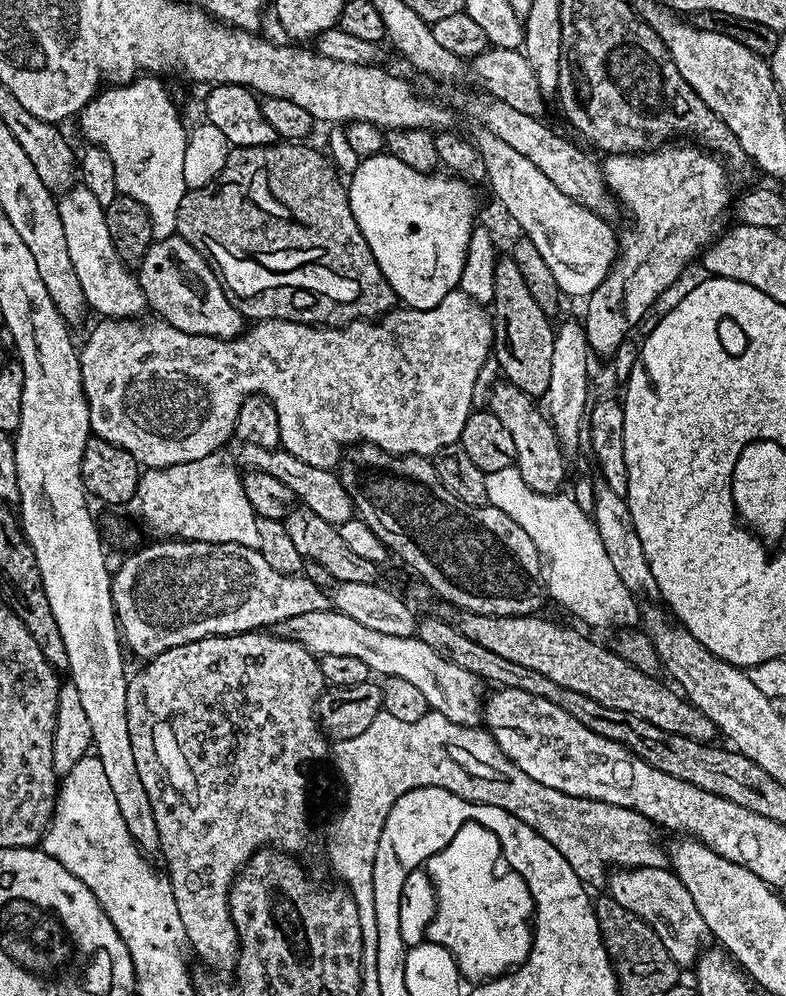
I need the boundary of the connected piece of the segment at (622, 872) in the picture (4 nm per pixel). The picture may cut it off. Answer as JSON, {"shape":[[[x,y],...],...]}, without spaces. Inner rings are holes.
{"shape":[[[667,867],[659,868],[622,868],[613,871],[613,876],[607,877],[607,895],[618,902],[618,906],[626,906],[630,914],[638,914],[662,938],[662,946],[670,954],[677,966],[695,965],[698,959],[700,939],[706,936],[702,922],[702,914],[698,914],[698,906],[694,906],[694,898],[690,898],[690,890],[682,886],[676,873]]]}

